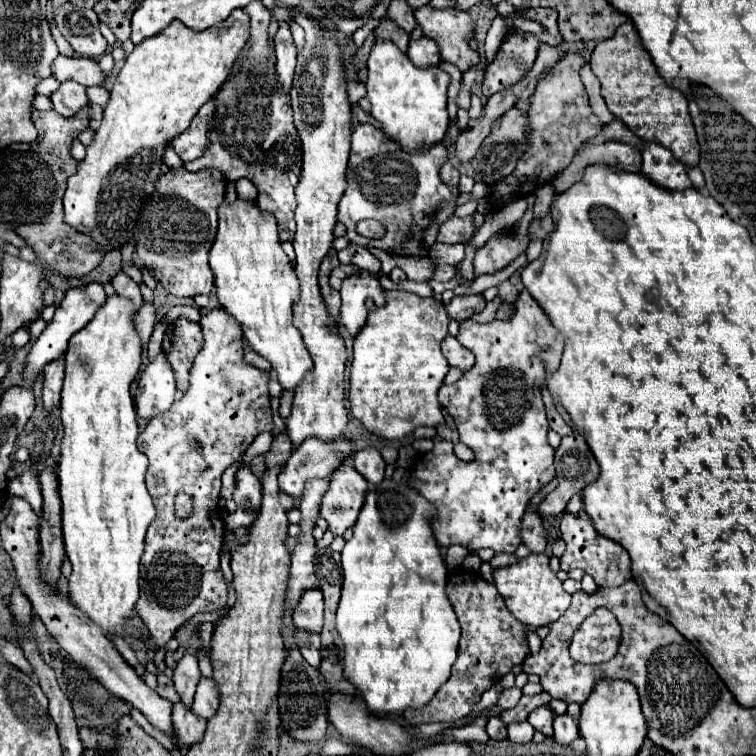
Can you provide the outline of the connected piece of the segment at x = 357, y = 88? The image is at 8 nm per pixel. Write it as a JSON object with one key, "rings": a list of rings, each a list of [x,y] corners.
{"rings":[[[347,81],[347,95],[351,103],[357,103],[365,95],[365,85],[359,81]]]}

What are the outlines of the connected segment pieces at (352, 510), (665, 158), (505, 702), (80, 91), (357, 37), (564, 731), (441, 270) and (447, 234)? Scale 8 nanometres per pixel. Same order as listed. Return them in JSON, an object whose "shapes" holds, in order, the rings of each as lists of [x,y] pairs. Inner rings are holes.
{"shapes":[[[[351,461],[343,463],[333,473],[333,485],[329,485],[329,493],[325,493],[325,499],[321,501],[321,517],[329,523],[333,535],[343,535],[345,529],[355,525],[367,491],[367,479]]],[[[643,141],[641,157],[643,157],[641,171],[645,171],[645,175],[649,175],[649,179],[653,179],[655,183],[661,183],[661,187],[669,189],[691,187],[687,167],[681,161],[675,161],[673,153],[667,147],[655,141]]],[[[511,687],[511,689],[503,689],[503,693],[499,695],[499,701],[497,701],[497,705],[505,711],[505,709],[511,709],[511,707],[515,707],[517,703],[519,703],[519,699],[521,699],[521,689],[519,687]]],[[[75,81],[61,83],[59,89],[51,93],[51,101],[53,101],[53,109],[63,117],[73,117],[79,109],[89,105],[85,87]]],[[[377,20],[369,21],[367,25],[364,25],[361,29],[358,29],[353,35],[352,39],[357,48],[361,48],[365,39],[371,35],[372,31],[379,25]]],[[[557,715],[555,717],[555,723],[553,723],[553,739],[559,743],[559,745],[569,745],[571,741],[575,741],[579,737],[579,729],[577,729],[577,723],[569,717],[569,715]]],[[[439,265],[433,275],[433,279],[437,279],[437,281],[453,281],[457,277],[459,277],[457,267],[453,267],[453,265]]],[[[449,217],[445,223],[441,223],[437,241],[439,243],[461,243],[465,237],[469,237],[473,231],[469,217]]]]}

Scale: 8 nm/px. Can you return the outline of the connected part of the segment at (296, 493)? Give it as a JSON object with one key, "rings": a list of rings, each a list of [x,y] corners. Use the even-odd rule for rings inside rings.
{"rings":[[[305,439],[305,443],[291,453],[281,473],[277,475],[279,489],[291,495],[295,501],[301,497],[301,487],[305,479],[317,475],[329,475],[337,459],[345,461],[355,453],[355,445],[349,443],[317,443],[317,439]]]}

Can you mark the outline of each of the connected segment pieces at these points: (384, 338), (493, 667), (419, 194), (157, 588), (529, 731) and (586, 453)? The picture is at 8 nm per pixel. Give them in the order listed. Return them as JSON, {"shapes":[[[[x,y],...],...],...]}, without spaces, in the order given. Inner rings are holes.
{"shapes":[[[[385,291],[383,307],[375,309],[371,299],[365,305],[371,313],[353,345],[349,375],[351,413],[371,433],[389,441],[403,439],[421,425],[441,425],[445,417],[437,391],[449,371],[449,363],[439,347],[449,325],[443,303],[407,291]]],[[[453,571],[447,581],[447,597],[455,609],[455,615],[461,623],[461,641],[459,655],[453,663],[451,677],[441,685],[435,693],[433,701],[423,709],[407,709],[403,717],[407,723],[433,723],[433,721],[457,721],[471,713],[471,709],[479,703],[481,695],[495,685],[503,675],[511,671],[513,665],[523,663],[529,655],[529,647],[525,643],[525,625],[517,623],[509,609],[505,607],[497,589],[487,583],[483,577],[475,577],[469,571]]],[[[373,123],[357,125],[353,131],[351,155],[349,155],[349,165],[347,165],[347,191],[343,193],[339,201],[339,215],[337,215],[337,219],[347,227],[347,237],[361,247],[377,247],[393,255],[417,255],[423,243],[421,233],[427,225],[431,225],[431,221],[427,219],[431,215],[435,217],[435,209],[441,199],[451,199],[451,191],[439,177],[439,169],[445,161],[447,161],[447,149],[441,143],[433,145],[425,153],[409,155],[401,151],[401,147],[395,141],[387,139],[387,135],[381,129],[377,129]],[[363,219],[379,221],[385,227],[385,235],[379,239],[369,239],[369,237],[359,235],[357,223]]],[[[213,309],[201,317],[203,339],[205,345],[197,353],[191,373],[189,373],[189,389],[181,399],[177,399],[165,413],[155,415],[147,427],[137,437],[137,447],[141,453],[149,457],[147,469],[147,491],[157,509],[157,517],[151,521],[147,537],[145,537],[145,553],[141,559],[141,597],[137,601],[137,611],[149,627],[151,639],[157,647],[169,643],[175,631],[191,619],[195,613],[217,611],[227,603],[227,585],[223,573],[219,569],[219,553],[225,539],[225,523],[217,509],[219,491],[221,491],[221,475],[223,471],[241,459],[249,443],[263,431],[271,431],[271,407],[269,407],[269,377],[259,369],[247,365],[243,361],[243,345],[241,345],[241,327],[237,321],[227,315],[223,309]],[[179,491],[185,491],[193,499],[193,511],[189,517],[179,519],[175,513],[175,497]]],[[[521,721],[521,723],[509,723],[507,733],[509,733],[509,739],[515,743],[529,743],[533,739],[535,729],[527,721]]],[[[569,435],[561,439],[555,451],[555,469],[559,485],[537,507],[541,515],[561,515],[567,501],[581,491],[583,485],[593,483],[599,477],[599,465],[581,435]]]]}

